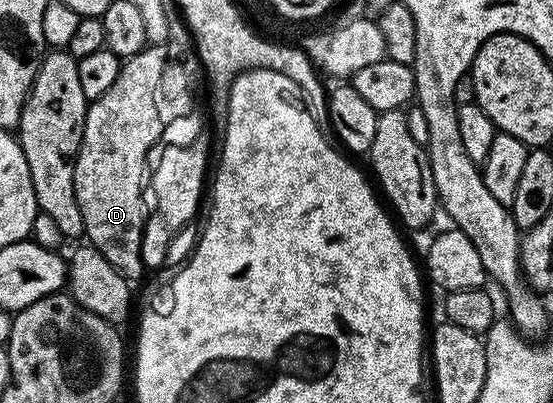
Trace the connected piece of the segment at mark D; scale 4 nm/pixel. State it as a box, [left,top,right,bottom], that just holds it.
[75,45,169,281]

